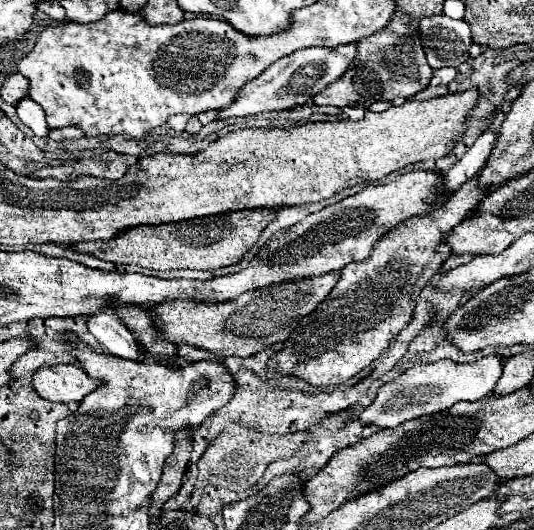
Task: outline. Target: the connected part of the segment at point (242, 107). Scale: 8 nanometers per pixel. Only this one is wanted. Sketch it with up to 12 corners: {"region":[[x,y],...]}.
{"region":[[356,45],[274,61],[220,109],[218,121],[312,103],[338,81]]}

